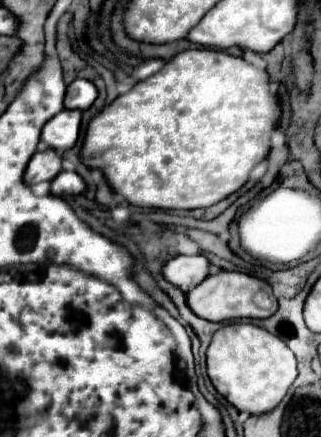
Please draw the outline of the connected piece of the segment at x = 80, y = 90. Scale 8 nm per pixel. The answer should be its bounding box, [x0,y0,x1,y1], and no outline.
[65,79,97,109]

